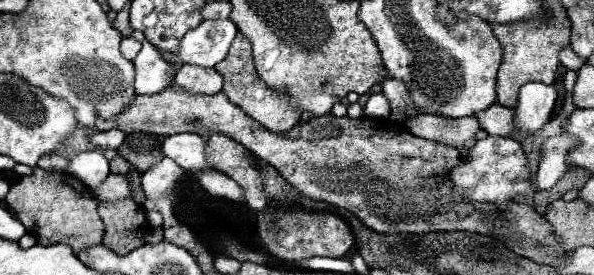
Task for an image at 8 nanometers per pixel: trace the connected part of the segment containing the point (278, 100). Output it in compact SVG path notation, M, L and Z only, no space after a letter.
M237 32L233 46L229 48L229 54L223 62L219 62L215 66L215 70L223 76L225 84L223 84L223 92L227 94L227 98L237 104L245 114L249 114L251 118L255 118L257 122L261 122L267 130L273 132L283 132L289 130L293 124L297 124L301 120L301 110L293 108L289 104L289 96L287 94L279 94L275 90L271 90L257 74L255 66L253 66L253 56L251 56L251 42L247 42L247 38Z

